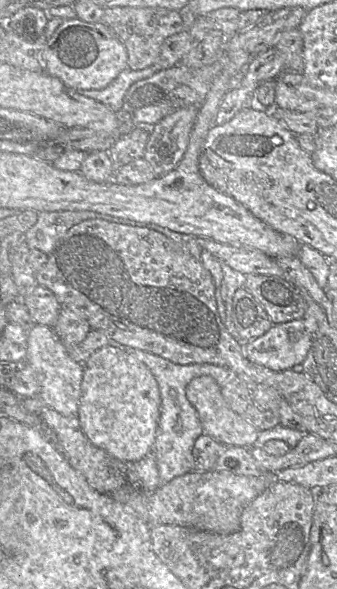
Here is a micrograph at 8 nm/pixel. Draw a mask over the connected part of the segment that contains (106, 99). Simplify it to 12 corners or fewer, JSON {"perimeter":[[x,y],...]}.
{"perimeter":[[126,68],[102,90],[76,91],[115,112],[129,88],[157,72]]}

